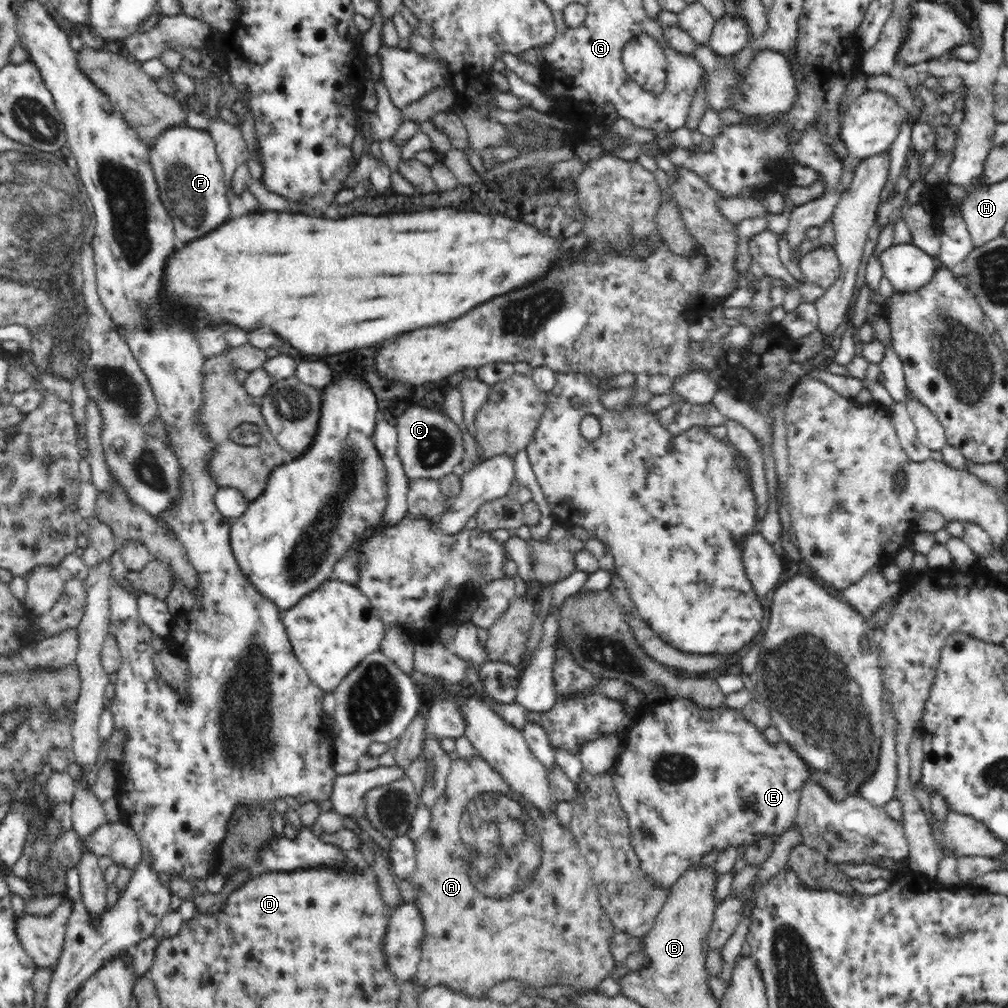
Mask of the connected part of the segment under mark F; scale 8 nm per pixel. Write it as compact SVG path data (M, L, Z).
M188 126L168 128L149 147L149 159L160 198L173 220L176 242L204 236L229 219L228 182L224 180L223 166L210 132Z

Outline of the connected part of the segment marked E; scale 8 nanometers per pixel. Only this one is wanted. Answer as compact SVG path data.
M674 698L672 701L661 702L658 704L646 704L638 713L639 719L634 719L632 724L628 727L628 736L626 736L624 751L619 756L617 763L614 768L612 768L613 776L612 782L614 783L614 788L618 793L619 803L623 808L623 811L626 813L628 826L629 826L629 841L632 843L635 855L638 857L640 861L641 871L645 874L645 877L655 884L656 888L670 888L681 876L685 873L685 870L688 867L698 865L700 859L708 854L711 850L716 850L718 853L720 851L725 850L728 846L734 846L738 848L741 844L752 845L755 840L758 840L760 837L764 835L768 835L768 837L774 837L774 840L778 838L782 833L785 833L793 826L793 820L796 816L798 810L798 801L801 793L801 786L806 782L810 781L810 770L804 759L800 757L798 752L794 751L794 748L790 748L790 744L786 744L784 740L777 745L771 746L767 740L762 735L762 731L756 728L755 724L748 722L739 709L730 708L728 706L722 706L722 708L716 708L716 710L708 710L707 708L700 708L696 706L690 699L687 698Z

